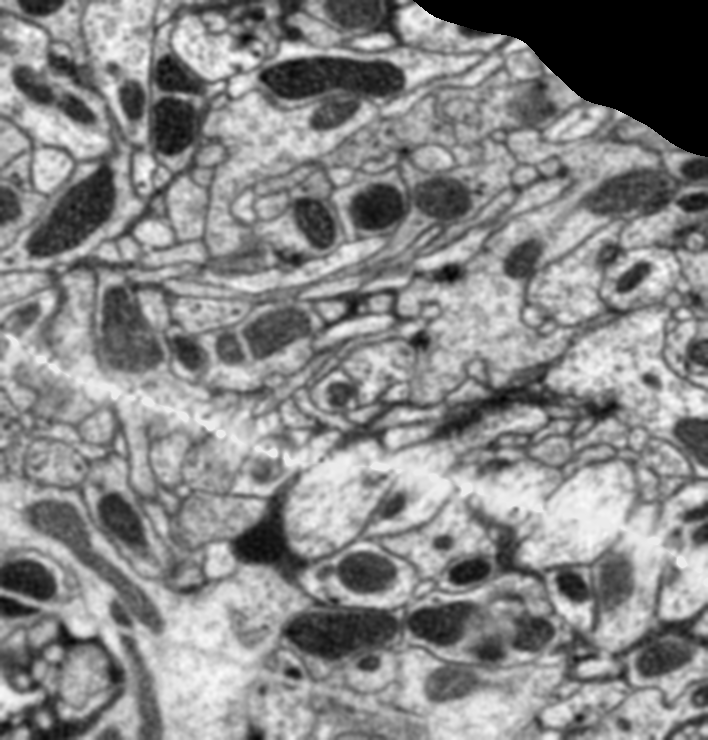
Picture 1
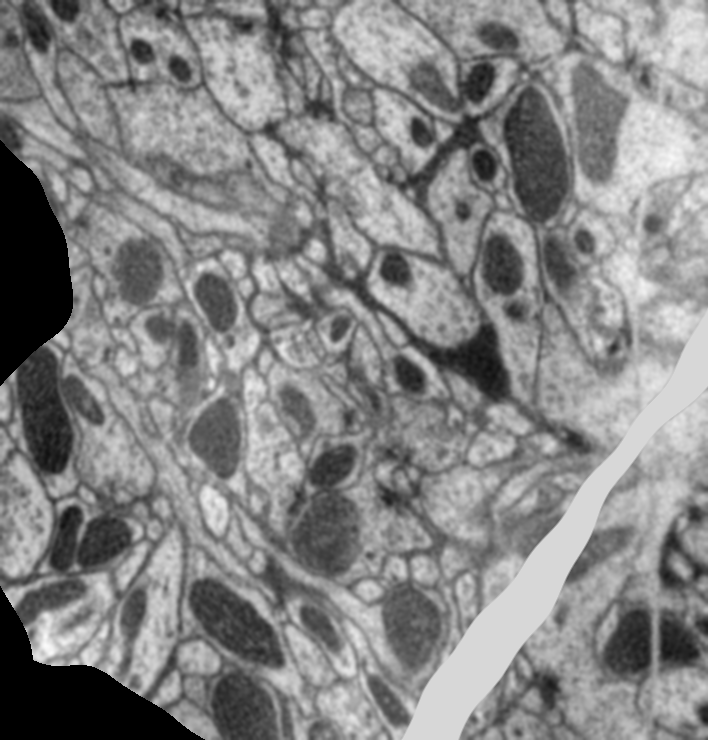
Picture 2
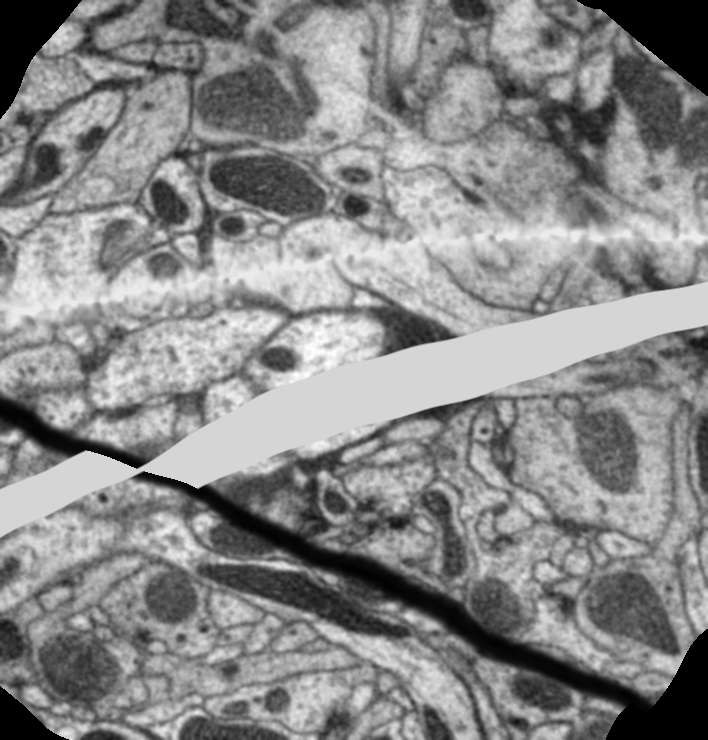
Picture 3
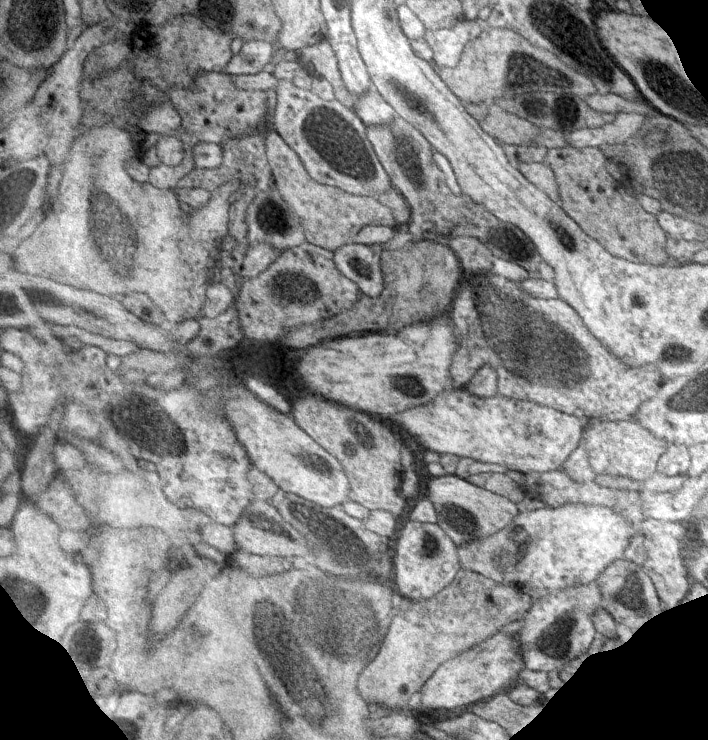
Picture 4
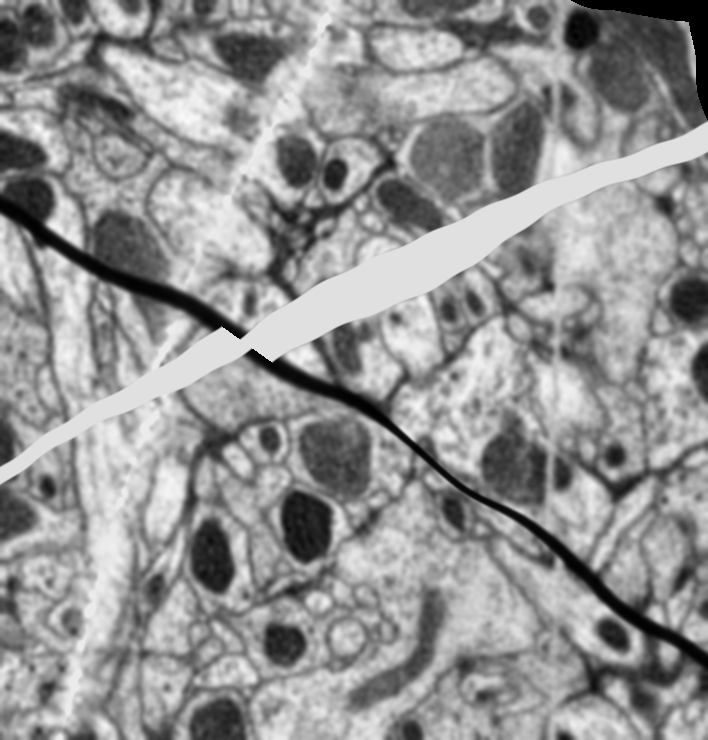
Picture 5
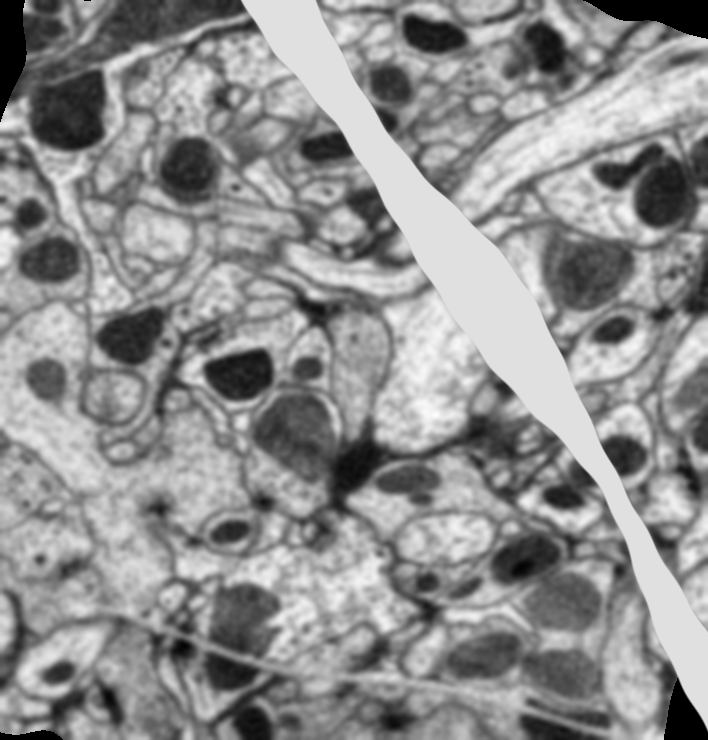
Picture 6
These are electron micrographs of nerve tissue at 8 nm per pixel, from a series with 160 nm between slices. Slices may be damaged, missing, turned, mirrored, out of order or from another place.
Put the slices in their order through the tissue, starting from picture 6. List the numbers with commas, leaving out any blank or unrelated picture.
6, 5, 4, 3, 2, 1

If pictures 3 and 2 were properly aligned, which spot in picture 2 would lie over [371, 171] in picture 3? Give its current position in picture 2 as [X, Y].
[586, 240]

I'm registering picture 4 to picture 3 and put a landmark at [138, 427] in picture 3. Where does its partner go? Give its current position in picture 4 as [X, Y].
[534, 377]

